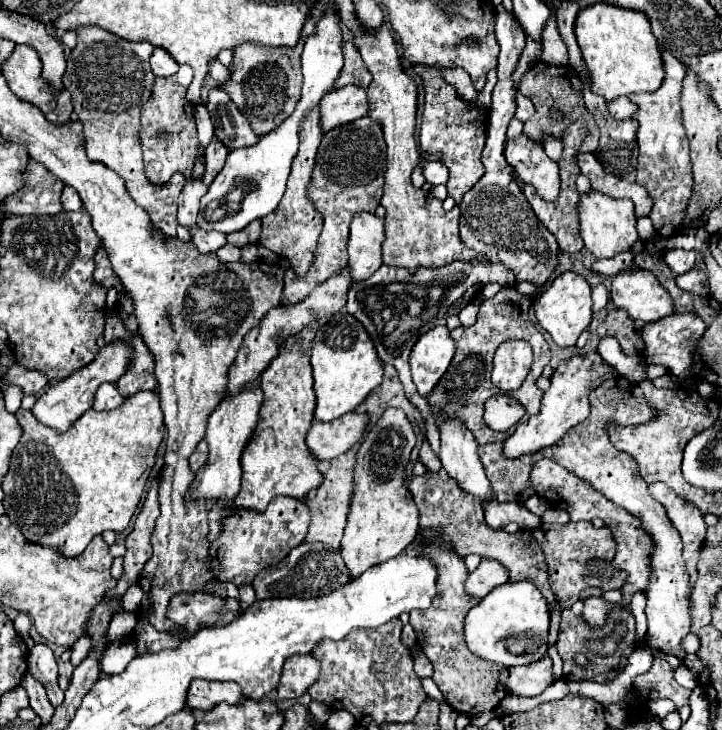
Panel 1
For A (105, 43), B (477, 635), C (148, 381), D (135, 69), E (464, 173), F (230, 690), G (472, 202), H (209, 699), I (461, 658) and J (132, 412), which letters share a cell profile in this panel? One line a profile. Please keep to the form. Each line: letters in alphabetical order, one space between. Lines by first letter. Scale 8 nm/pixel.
A D
B
C
E
F H
G
I
J

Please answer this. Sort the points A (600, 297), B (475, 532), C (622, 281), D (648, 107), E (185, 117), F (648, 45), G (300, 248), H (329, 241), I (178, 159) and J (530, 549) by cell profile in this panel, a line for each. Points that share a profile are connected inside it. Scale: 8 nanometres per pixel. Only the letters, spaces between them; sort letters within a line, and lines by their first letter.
A
B J
C
D
E I
F
G
H

